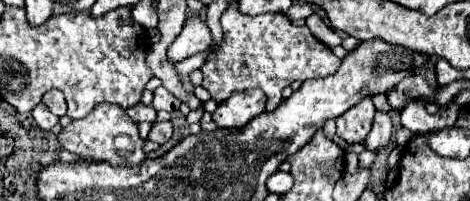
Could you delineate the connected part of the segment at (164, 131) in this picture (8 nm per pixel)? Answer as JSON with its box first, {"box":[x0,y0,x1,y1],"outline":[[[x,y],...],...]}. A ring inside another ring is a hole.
{"box":[148,121,174,145],"outline":[[[156,121],[156,123],[152,125],[152,129],[150,129],[148,139],[154,141],[154,143],[158,143],[158,145],[162,145],[162,143],[166,143],[166,141],[172,137],[172,131],[174,131],[172,121],[164,121],[164,123],[158,123],[158,121]]]}

